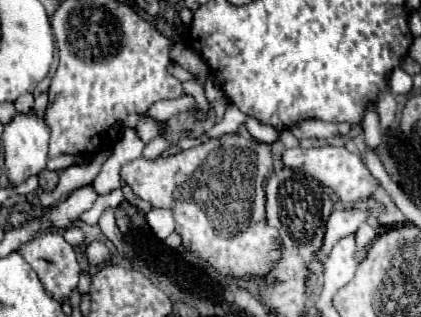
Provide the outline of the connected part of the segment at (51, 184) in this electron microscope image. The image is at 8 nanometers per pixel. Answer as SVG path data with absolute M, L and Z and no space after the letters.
M43 168L37 176L39 176L39 186L41 186L43 190L53 190L53 188L57 186L57 180L59 180L57 172L51 172L51 170Z

